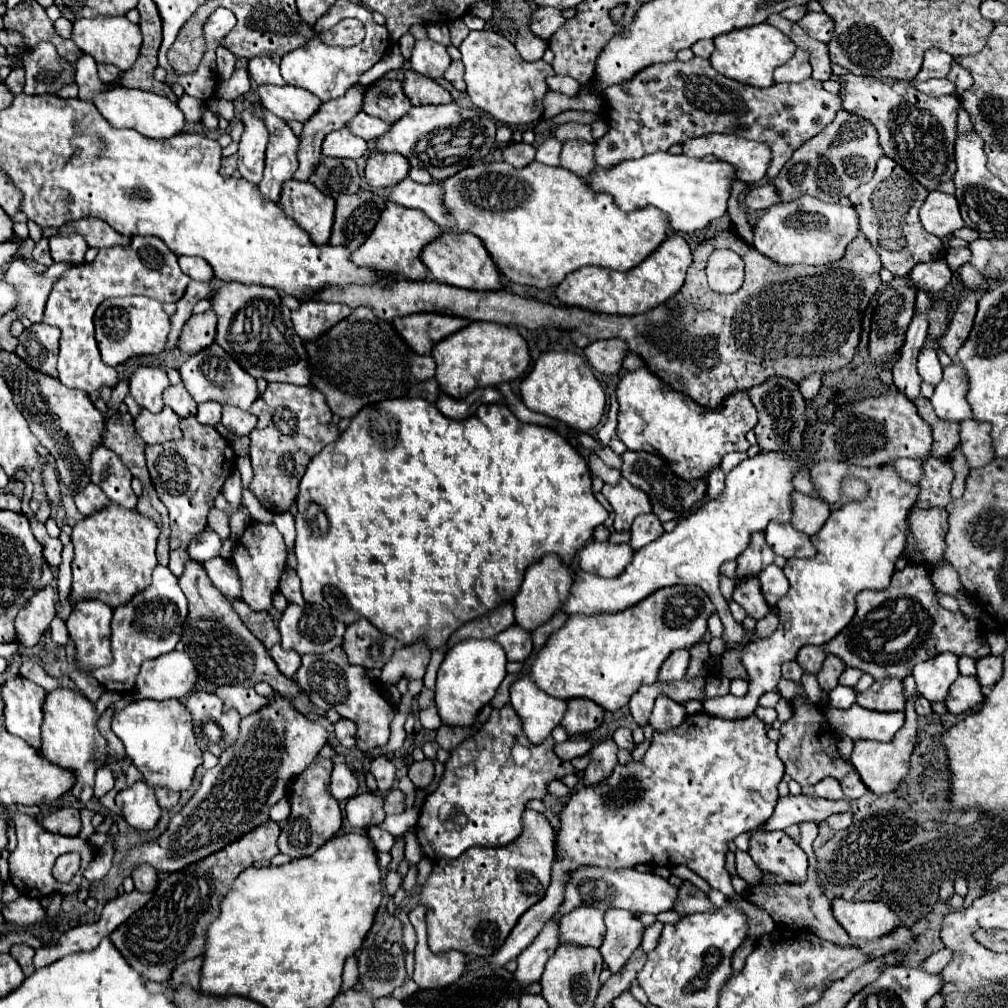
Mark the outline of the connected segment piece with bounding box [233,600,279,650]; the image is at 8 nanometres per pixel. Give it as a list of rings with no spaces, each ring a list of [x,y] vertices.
[[[233,600],[233,608],[241,616],[241,620],[247,624],[247,628],[265,644],[267,650],[271,650],[271,646],[279,642],[279,630],[269,612],[251,610],[245,602],[239,602],[239,600]]]

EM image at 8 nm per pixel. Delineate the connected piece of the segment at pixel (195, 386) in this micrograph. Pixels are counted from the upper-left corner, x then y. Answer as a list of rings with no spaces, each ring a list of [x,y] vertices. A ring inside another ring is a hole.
[[[211,344],[209,348],[189,356],[187,362],[179,368],[179,374],[181,374],[185,388],[189,390],[189,394],[193,396],[193,400],[197,404],[213,400],[213,402],[221,402],[221,404],[239,406],[241,410],[249,410],[249,406],[259,398],[257,380],[251,374],[247,374],[233,358],[223,354],[219,344]]]

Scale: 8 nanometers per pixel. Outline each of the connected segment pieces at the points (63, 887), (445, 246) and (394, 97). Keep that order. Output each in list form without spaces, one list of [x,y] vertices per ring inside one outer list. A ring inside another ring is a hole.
[[[15,812],[11,816],[11,820],[15,822],[15,830],[17,830],[17,850],[11,852],[11,856],[8,858],[9,874],[11,874],[11,882],[17,886],[19,894],[27,896],[27,898],[45,898],[45,896],[51,896],[53,892],[63,892],[63,894],[73,894],[81,888],[81,882],[83,882],[83,870],[87,868],[87,864],[97,856],[97,848],[87,842],[87,840],[81,840],[79,836],[59,836],[59,834],[51,834],[47,830],[41,828],[41,824],[27,816],[27,814],[21,814],[21,812]],[[65,852],[79,852],[81,854],[81,870],[77,872],[77,876],[69,882],[69,884],[59,884],[53,876],[51,876],[51,870],[53,870],[53,864],[55,860],[65,854]]]
[[[445,230],[435,242],[429,242],[421,250],[421,262],[429,268],[431,276],[437,282],[467,288],[467,290],[499,290],[503,288],[499,282],[499,270],[495,262],[491,260],[487,248],[475,234],[455,234],[451,230]]]
[[[383,78],[371,84],[365,92],[363,112],[375,118],[381,118],[389,124],[397,122],[409,108],[411,108],[411,102],[403,94],[401,82],[391,82]]]

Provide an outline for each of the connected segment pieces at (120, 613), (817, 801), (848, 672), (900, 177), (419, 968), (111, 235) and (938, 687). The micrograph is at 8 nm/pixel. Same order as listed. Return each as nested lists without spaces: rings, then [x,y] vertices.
[[[157,566],[153,572],[153,584],[145,592],[137,594],[129,604],[113,610],[113,622],[111,622],[113,664],[105,668],[95,668],[93,676],[107,690],[131,692],[141,662],[171,652],[181,638],[181,626],[185,618],[187,618],[187,598],[177,584],[177,576],[171,570],[165,570],[165,566]]]
[[[799,794],[799,796],[785,796],[777,800],[773,816],[765,822],[765,828],[759,828],[761,832],[771,832],[771,830],[785,830],[791,824],[799,824],[803,820],[813,820],[813,822],[823,822],[831,814],[839,812],[849,812],[851,802],[847,800],[825,800],[825,798],[815,798],[809,794]]]
[[[845,668],[845,672],[843,672],[841,678],[839,678],[839,684],[853,688],[861,676],[863,676],[863,672],[861,672],[859,668]]]
[[[881,156],[873,178],[849,196],[859,214],[863,236],[877,250],[883,268],[887,268],[893,276],[907,276],[915,264],[931,262],[941,258],[945,252],[943,242],[937,236],[925,232],[919,220],[919,208],[927,194],[929,192],[915,178],[911,178],[906,170],[899,168],[891,158]]]
[[[417,904],[409,912],[409,920],[417,934],[415,948],[415,970],[413,980],[419,988],[445,988],[455,984],[465,972],[465,956],[457,950],[447,950],[443,954],[433,954],[427,946],[427,926],[425,926],[425,906]]]
[[[81,218],[59,228],[59,234],[81,234],[91,248],[107,248],[107,246],[127,246],[129,238],[115,232],[107,222],[99,218]]]
[[[943,652],[913,668],[917,690],[929,702],[945,700],[949,694],[949,686],[955,682],[957,676],[959,676],[957,656],[951,652]]]

